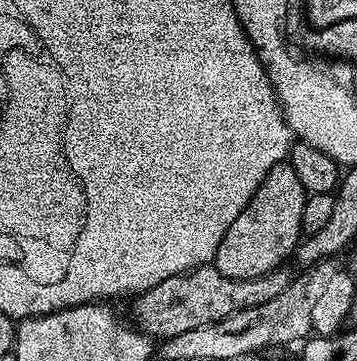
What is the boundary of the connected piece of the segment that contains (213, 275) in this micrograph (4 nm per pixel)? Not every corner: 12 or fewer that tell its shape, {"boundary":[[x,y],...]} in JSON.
{"boundary":[[216,264],[136,294],[155,339],[227,319],[287,291],[285,267],[231,279]]}

